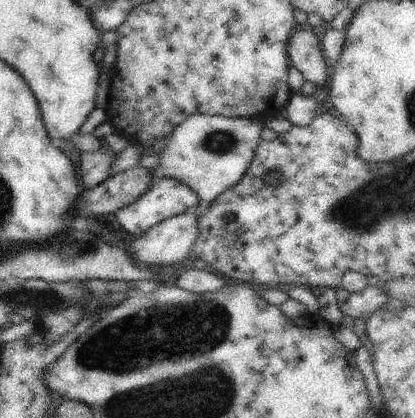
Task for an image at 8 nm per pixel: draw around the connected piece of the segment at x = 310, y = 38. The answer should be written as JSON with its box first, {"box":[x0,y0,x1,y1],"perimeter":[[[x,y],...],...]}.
{"box":[289,25,331,87],"perimeter":[[[307,25],[298,27],[292,35],[289,39],[289,58],[292,67],[301,72],[305,82],[323,87],[327,79],[330,79],[331,69],[323,57],[321,41]]]}

